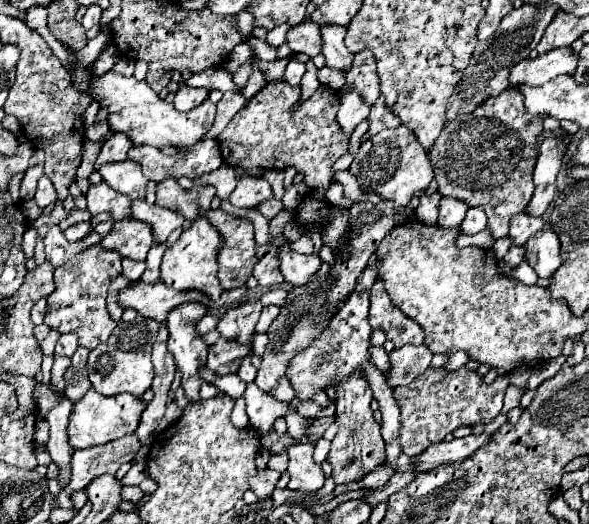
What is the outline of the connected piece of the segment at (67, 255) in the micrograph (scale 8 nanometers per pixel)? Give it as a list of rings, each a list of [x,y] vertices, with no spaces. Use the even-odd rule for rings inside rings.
[[[51,226],[45,234],[45,256],[47,262],[55,268],[63,266],[67,260],[71,260],[75,254],[79,254],[81,250],[85,250],[91,244],[99,244],[102,237],[97,232],[87,234],[85,238],[81,238],[79,242],[67,242],[67,238],[63,236],[59,226]]]

